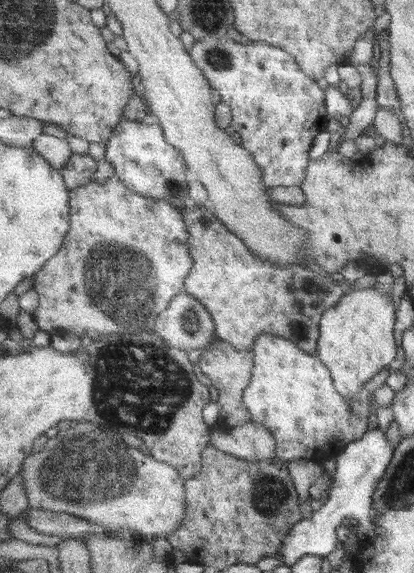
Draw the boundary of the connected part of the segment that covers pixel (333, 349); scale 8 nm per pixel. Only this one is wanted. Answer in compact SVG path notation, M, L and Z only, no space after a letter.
M362 288L358 290L351 289L350 292L344 292L343 296L335 303L334 306L327 308L327 310L321 315L318 323L317 333L319 336L316 340L316 355L315 357L324 364L324 367L328 370L329 376L332 380L333 387L336 392L340 393L340 396L350 403L352 398L356 398L358 391L362 389L362 385L368 381L369 378L374 377L384 366L394 361L396 347L393 339L393 325L395 324L395 310L394 304L392 304L392 298L388 298L388 294L379 294L373 288Z

